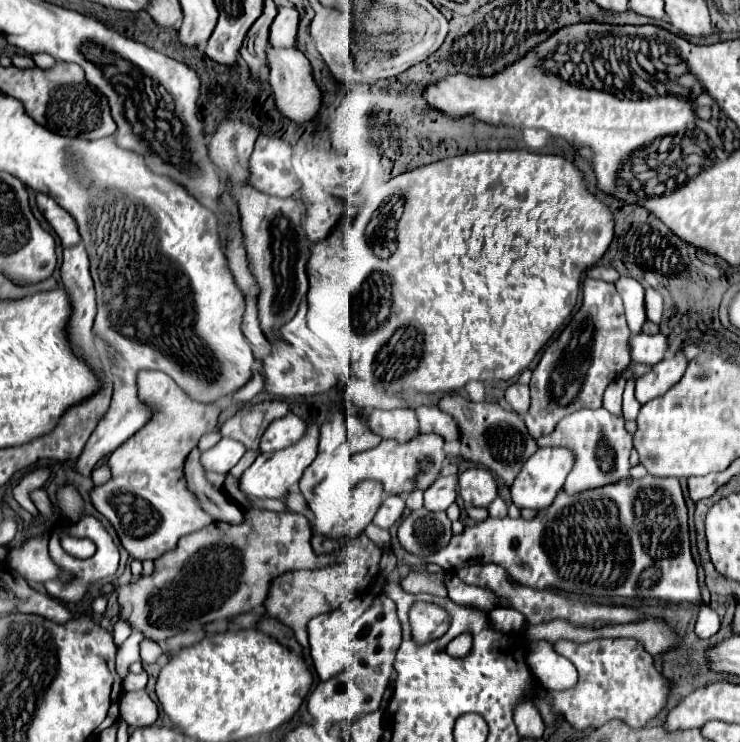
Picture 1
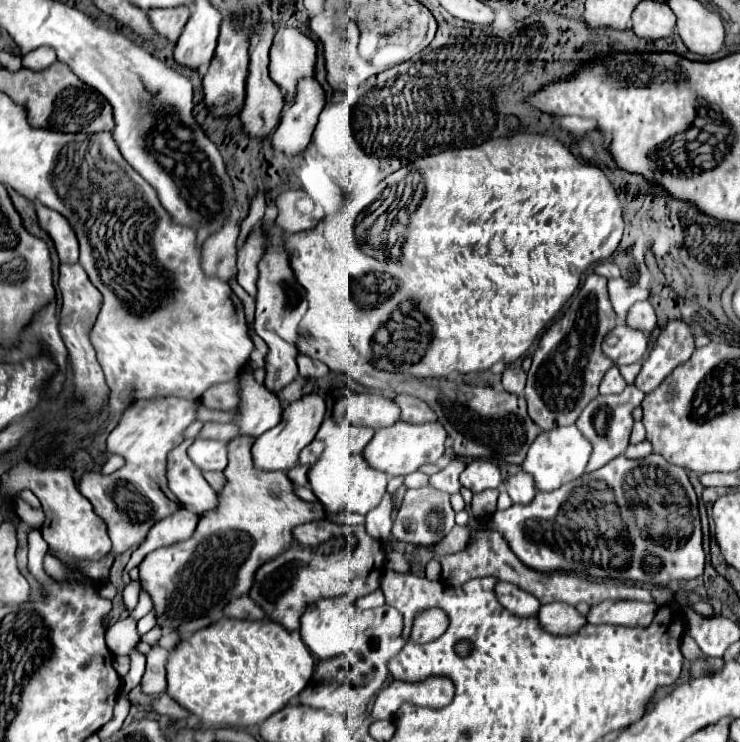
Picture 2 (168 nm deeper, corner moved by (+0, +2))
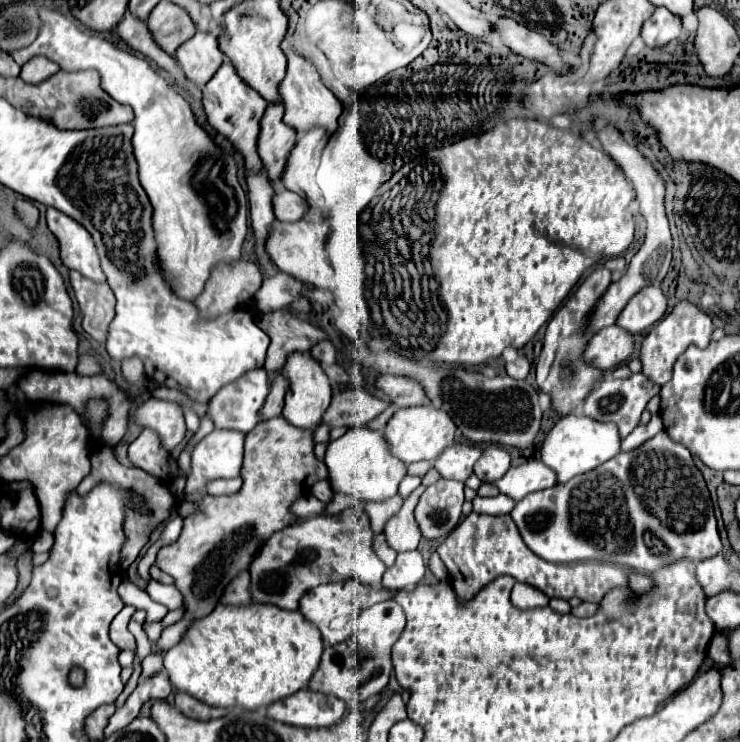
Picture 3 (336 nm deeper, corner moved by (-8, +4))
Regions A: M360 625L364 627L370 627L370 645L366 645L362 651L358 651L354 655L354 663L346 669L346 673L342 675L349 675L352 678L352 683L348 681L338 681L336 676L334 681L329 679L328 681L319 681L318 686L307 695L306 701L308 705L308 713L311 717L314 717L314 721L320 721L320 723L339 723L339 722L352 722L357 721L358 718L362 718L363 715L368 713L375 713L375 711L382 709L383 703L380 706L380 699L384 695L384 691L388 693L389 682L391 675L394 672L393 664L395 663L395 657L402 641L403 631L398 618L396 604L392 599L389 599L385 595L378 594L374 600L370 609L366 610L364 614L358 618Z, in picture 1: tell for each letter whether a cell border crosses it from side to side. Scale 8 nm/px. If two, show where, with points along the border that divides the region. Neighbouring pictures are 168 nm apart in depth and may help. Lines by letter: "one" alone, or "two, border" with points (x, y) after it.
A: one

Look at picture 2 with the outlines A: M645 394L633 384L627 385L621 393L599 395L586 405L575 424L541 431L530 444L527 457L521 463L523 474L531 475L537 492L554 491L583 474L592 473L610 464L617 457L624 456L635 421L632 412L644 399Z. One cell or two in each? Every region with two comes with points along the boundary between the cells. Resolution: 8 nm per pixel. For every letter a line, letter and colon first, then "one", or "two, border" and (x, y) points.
A: two, border (575, 424), (577, 429), (590, 443), (590, 453), (584, 468), (585, 473)

